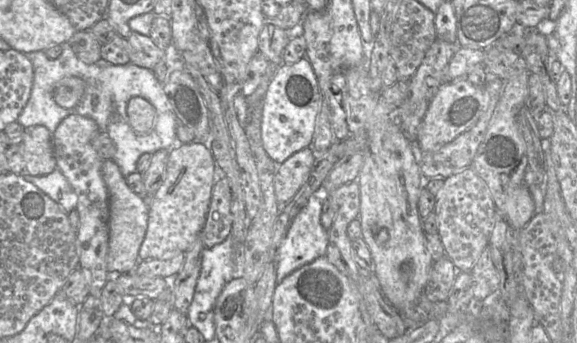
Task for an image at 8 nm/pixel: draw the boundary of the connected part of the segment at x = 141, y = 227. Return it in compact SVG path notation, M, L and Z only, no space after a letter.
M104 159L102 176L109 193L109 247L107 269L110 273L122 274L134 272L139 263L139 250L148 227L149 208L142 197L134 193L126 183L113 159Z

